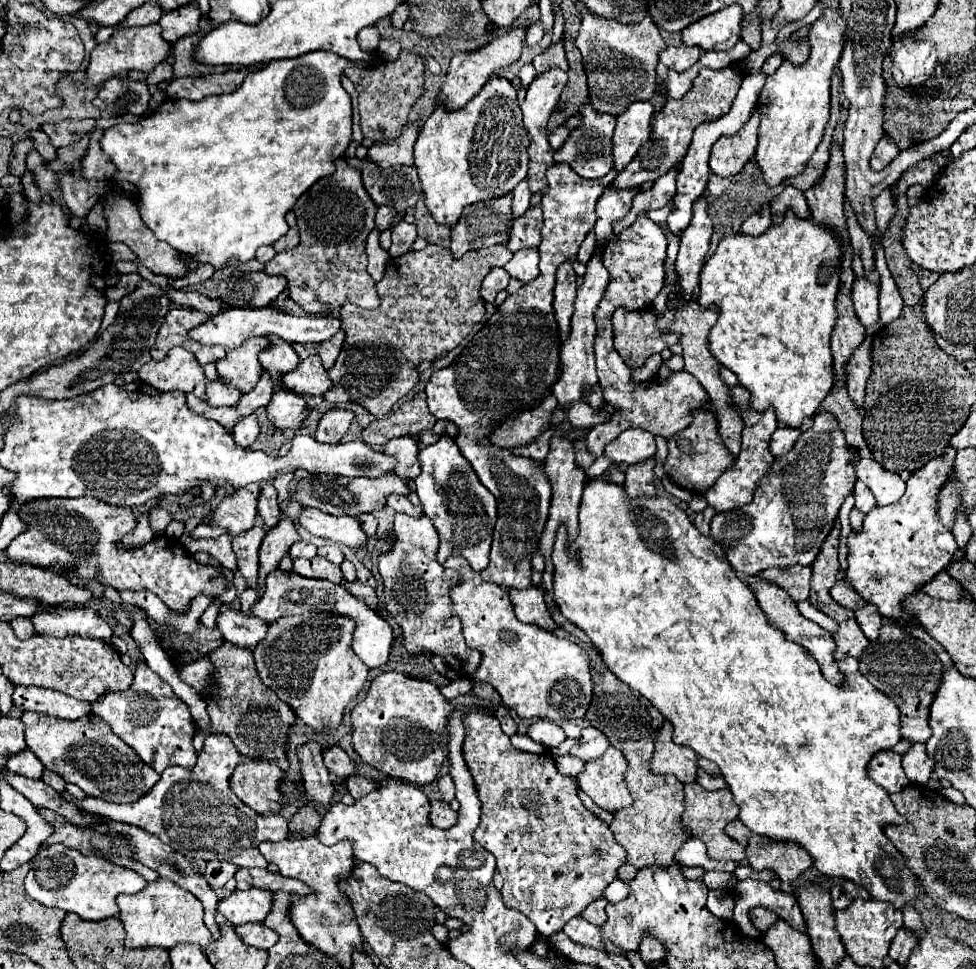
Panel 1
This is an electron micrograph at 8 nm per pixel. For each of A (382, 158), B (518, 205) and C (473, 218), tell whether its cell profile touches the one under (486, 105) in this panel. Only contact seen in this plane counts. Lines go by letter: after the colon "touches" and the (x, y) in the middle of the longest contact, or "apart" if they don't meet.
A: touches (413, 146)
B: touches (517, 184)
C: touches (478, 202)

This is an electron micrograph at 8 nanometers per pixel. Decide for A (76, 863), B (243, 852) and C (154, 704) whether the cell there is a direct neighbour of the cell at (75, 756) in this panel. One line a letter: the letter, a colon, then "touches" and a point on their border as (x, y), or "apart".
A: apart
B: touches (127, 802)
C: touches (126, 743)

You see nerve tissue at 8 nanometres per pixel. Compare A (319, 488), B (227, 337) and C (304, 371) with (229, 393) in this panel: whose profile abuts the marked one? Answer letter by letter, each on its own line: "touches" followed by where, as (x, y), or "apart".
A: apart
B: apart
C: apart

